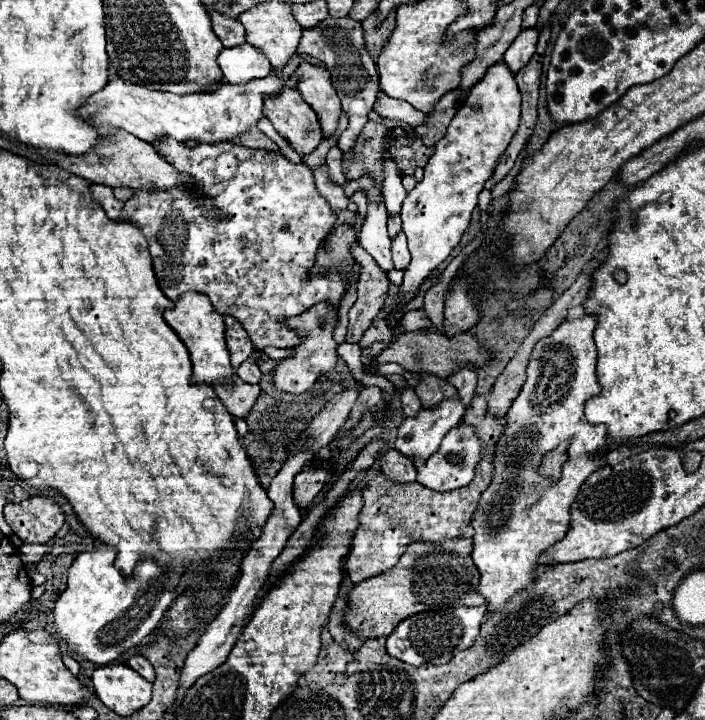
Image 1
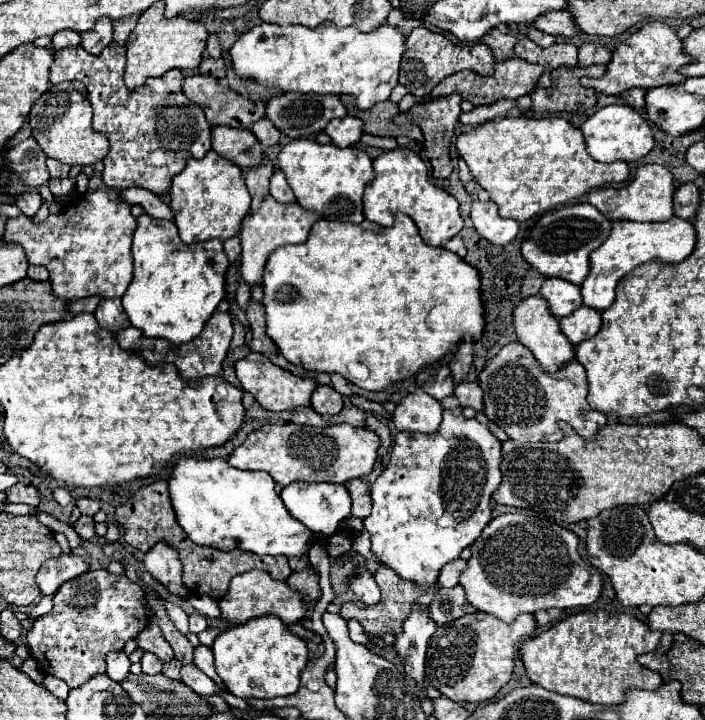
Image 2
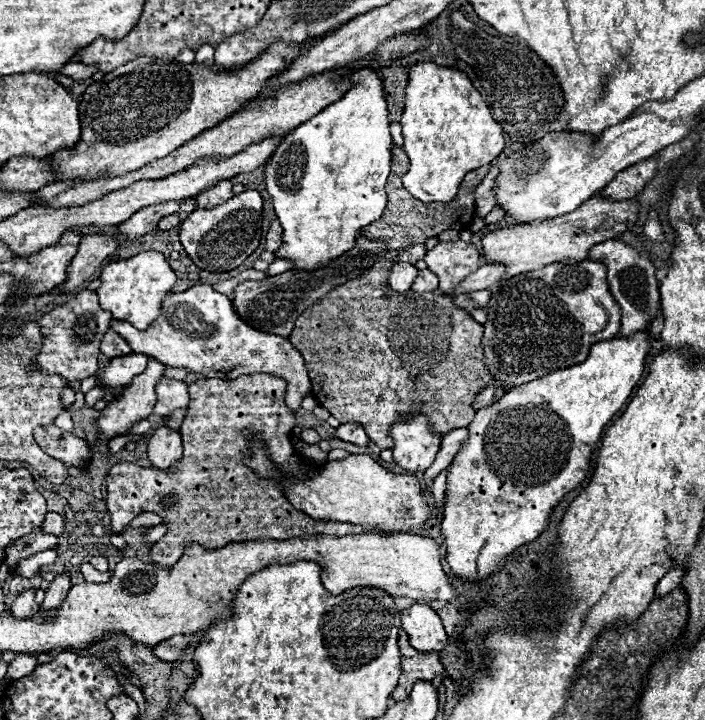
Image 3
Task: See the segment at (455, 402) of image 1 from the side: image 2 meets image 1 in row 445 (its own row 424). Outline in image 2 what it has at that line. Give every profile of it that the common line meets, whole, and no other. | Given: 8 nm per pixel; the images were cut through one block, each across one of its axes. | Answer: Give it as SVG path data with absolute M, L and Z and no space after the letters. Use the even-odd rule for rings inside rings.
M422 390L408 394L394 410L394 426L402 432L432 434L442 422L442 404Z

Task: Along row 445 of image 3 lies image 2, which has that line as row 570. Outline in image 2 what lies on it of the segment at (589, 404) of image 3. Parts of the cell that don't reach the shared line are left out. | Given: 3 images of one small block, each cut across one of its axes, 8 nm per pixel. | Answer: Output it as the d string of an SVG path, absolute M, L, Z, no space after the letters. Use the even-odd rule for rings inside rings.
M524 512L492 518L472 544L468 568L460 574L468 602L482 612L494 614L502 622L512 622L518 614L534 614L542 608L590 606L602 594L602 574L582 560L580 538L558 526Z

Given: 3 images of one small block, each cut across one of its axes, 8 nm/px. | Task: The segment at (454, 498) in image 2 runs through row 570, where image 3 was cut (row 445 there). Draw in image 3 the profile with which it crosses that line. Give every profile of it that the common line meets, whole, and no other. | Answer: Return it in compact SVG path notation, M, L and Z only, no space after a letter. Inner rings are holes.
M412 416L392 426L392 456L404 470L424 472L440 450L440 436L432 434L426 416Z

